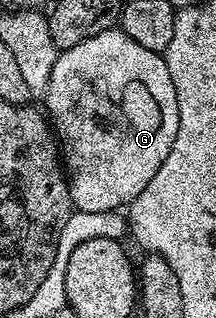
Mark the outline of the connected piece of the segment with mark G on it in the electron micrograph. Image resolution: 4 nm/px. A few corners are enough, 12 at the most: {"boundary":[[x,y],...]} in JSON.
{"boundary":[[117,27],[43,105],[74,210],[132,205],[179,131],[164,56]]}

